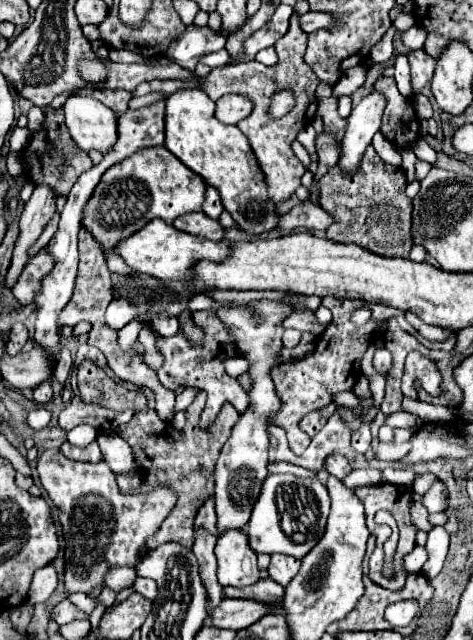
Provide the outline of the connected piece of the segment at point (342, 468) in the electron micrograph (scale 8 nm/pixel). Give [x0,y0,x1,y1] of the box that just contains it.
[325,452,351,480]

